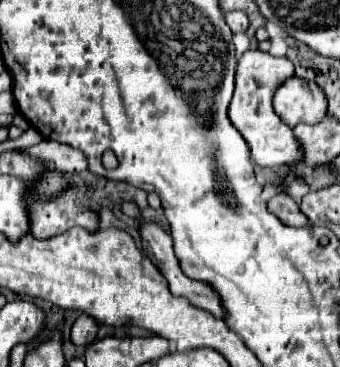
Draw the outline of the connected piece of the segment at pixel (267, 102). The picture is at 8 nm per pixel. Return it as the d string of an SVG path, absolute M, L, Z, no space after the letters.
M247 50L237 64L235 72L235 94L229 104L229 120L245 138L251 150L251 158L259 166L277 168L289 162L299 162L301 150L293 138L289 126L283 126L279 116L273 110L273 96L275 90L289 80L293 74L293 64L287 58L275 58L261 50Z

